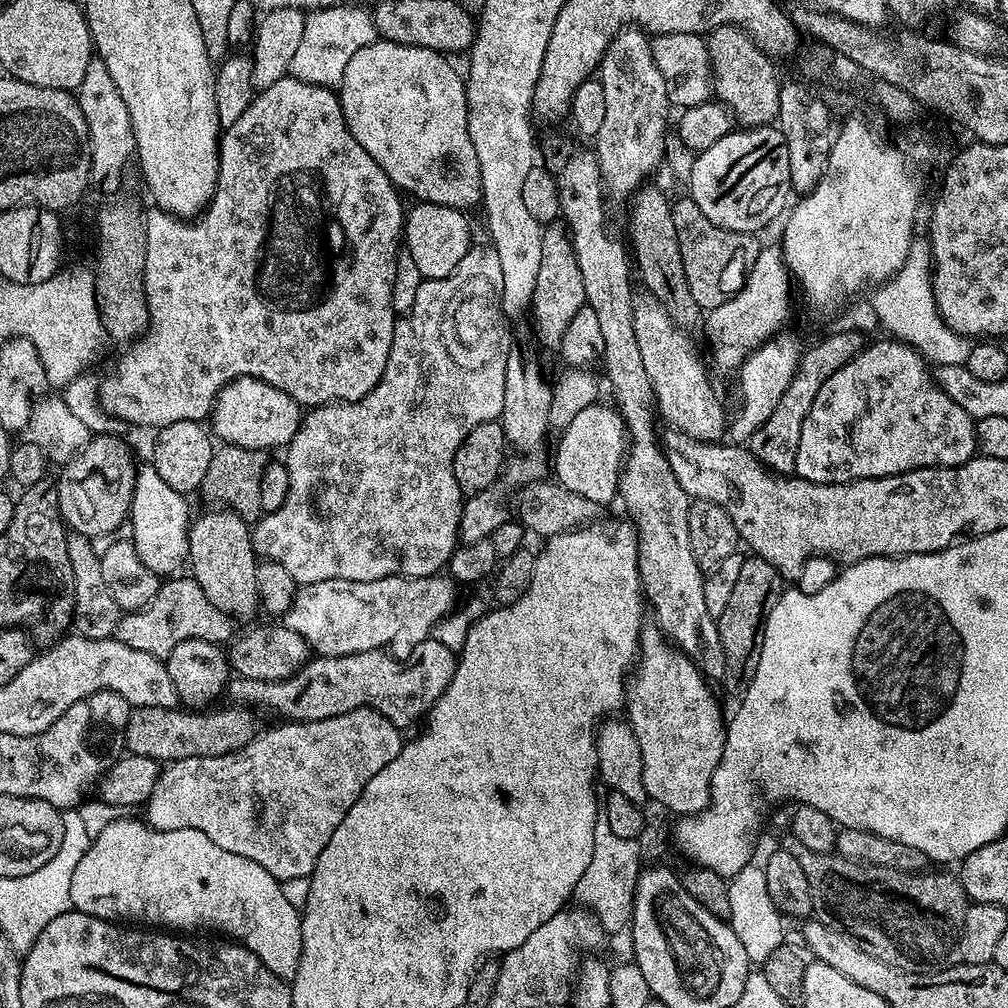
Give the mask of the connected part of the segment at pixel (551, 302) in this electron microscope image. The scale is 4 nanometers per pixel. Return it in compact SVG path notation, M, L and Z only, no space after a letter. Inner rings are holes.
M552 222L542 231L542 259L538 265L537 284L530 305L532 324L536 327L539 347L559 349L560 336L566 332L570 318L585 307L586 286L582 286L582 270L578 270L578 258L574 258L574 248L568 239L567 228Z

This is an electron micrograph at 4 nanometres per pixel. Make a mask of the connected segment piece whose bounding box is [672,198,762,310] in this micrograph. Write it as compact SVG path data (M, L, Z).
M690 198L680 201L677 199L673 203L672 217L674 218L674 234L678 234L678 246L682 250L682 266L686 266L686 282L690 282L690 294L694 294L694 302L698 302L702 310L722 306L722 302L734 298L734 294L742 290L748 272L754 266L754 258L758 258L760 253L761 241L756 241L757 237L751 232L731 232L714 226L714 222L710 222L710 218L706 218L706 214L702 214L702 210L698 210L698 206Z

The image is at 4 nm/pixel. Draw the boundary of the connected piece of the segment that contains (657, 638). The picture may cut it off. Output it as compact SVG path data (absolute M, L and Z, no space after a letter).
M641 627L640 630L638 659L626 692L626 720L632 726L638 750L642 750L642 782L646 786L648 800L657 800L662 807L669 808L672 812L680 812L676 814L681 817L694 816L708 807L714 770L724 749L726 716L720 713L720 704L712 693L713 685L695 662L673 647L659 627L648 627Z

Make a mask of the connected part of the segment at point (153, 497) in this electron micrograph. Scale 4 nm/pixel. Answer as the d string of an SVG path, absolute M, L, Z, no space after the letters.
M150 466L137 467L130 513L131 542L138 558L142 558L142 562L146 562L146 566L150 566L150 570L154 570L161 578L175 573L175 568L185 563L190 527L187 502L186 496L171 489L156 470Z

